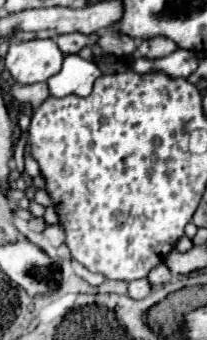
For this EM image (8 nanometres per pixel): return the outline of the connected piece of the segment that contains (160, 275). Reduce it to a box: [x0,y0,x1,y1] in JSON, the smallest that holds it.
[147,264,169,284]

